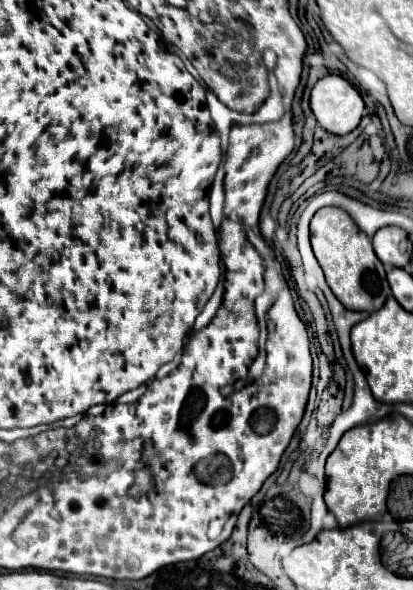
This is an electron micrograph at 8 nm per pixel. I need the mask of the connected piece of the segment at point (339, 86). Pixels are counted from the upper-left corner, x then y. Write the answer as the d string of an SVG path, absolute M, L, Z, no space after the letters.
M326 75L312 89L310 109L322 129L334 135L346 135L358 127L364 101L346 79Z

